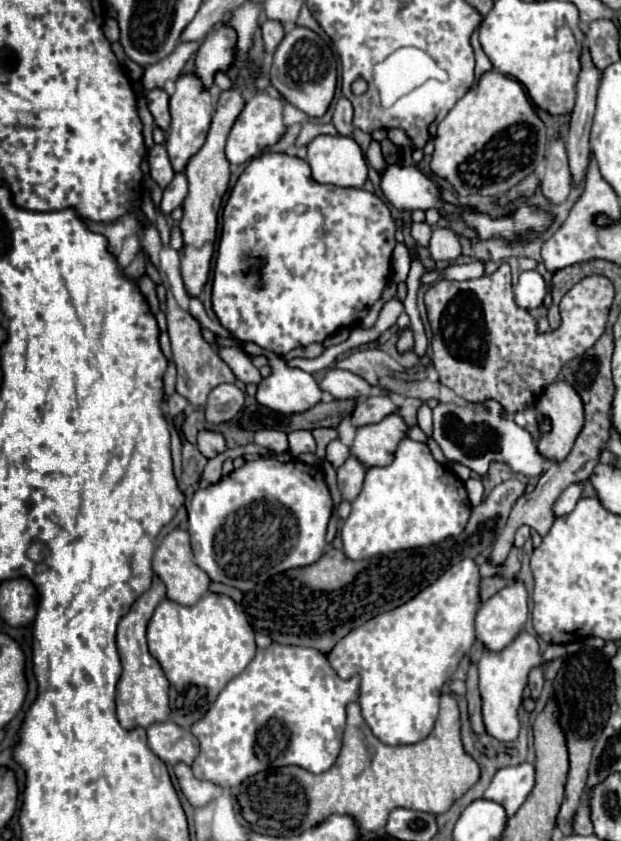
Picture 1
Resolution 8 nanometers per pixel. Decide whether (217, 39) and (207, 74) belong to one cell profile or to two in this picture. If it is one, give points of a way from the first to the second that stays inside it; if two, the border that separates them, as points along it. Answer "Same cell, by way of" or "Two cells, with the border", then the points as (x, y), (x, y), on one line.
Same cell, by way of (212, 57)

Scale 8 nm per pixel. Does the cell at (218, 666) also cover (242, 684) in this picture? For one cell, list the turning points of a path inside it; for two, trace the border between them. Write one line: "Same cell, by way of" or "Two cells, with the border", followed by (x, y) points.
Two cells, with the border (210, 710), (220, 692), (226, 687), (226, 684), (232, 678), (241, 674), (254, 659), (257, 649)

